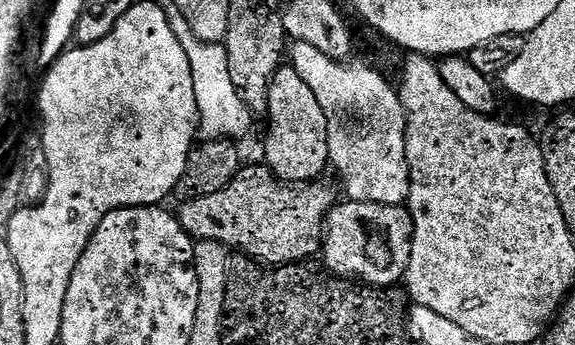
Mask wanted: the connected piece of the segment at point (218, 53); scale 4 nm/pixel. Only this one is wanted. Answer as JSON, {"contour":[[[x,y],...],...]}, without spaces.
{"contour":[[[183,35],[181,45],[193,69],[193,89],[197,93],[199,131],[202,138],[239,141],[239,138],[250,129],[253,116],[245,101],[241,101],[239,90],[233,85],[233,77],[229,75],[226,46],[223,43],[203,43],[196,35]]]}

